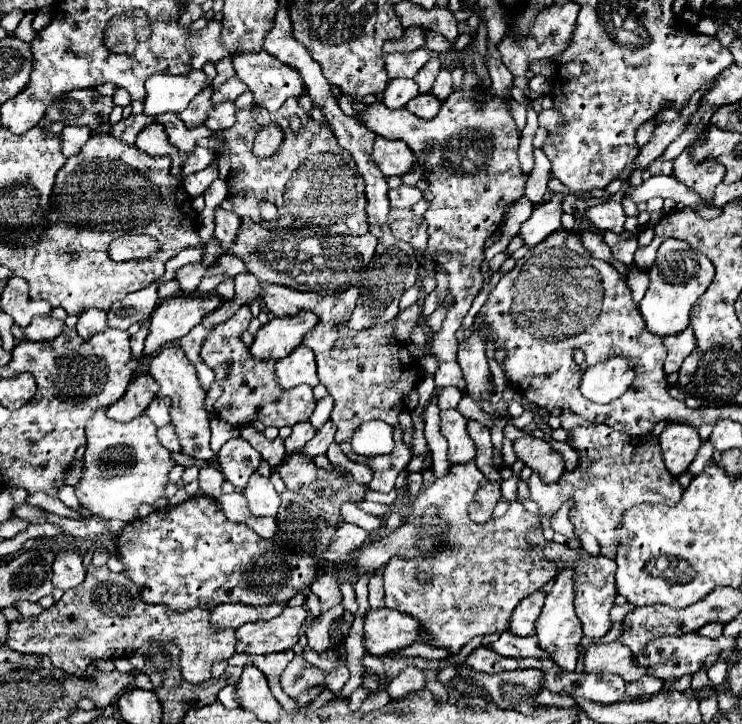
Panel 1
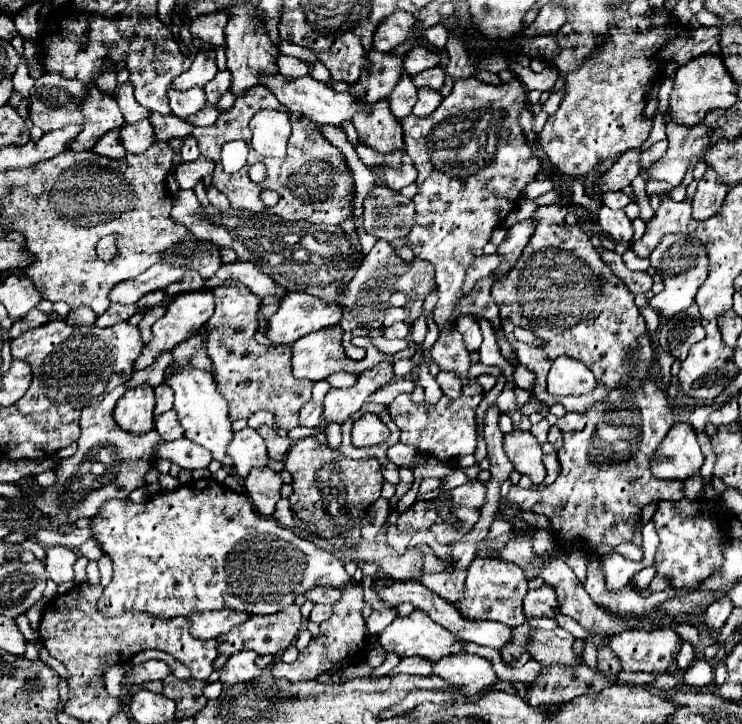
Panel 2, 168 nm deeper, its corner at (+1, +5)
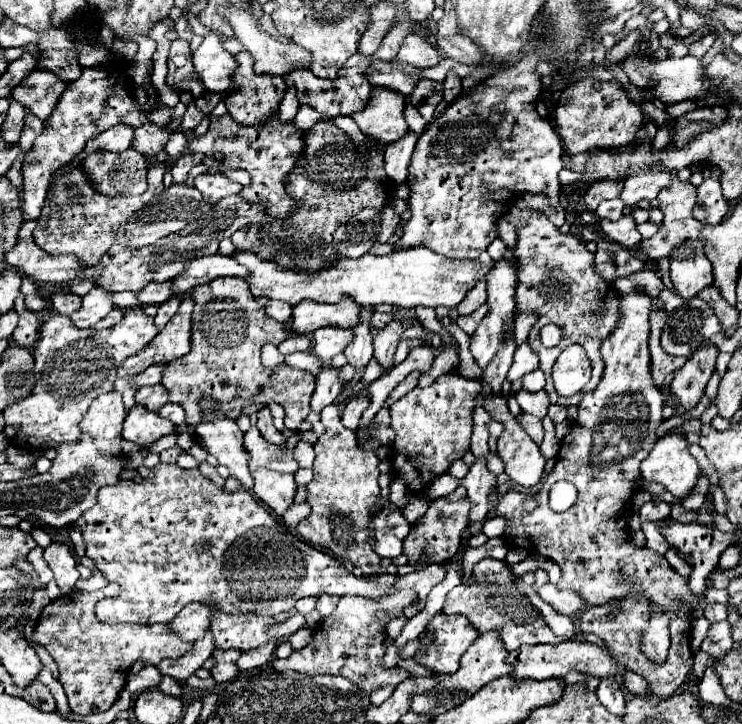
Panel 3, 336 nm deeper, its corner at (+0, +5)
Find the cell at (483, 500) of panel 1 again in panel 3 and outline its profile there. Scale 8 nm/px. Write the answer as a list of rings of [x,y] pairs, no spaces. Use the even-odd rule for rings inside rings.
[[[436,498],[430,502],[430,508],[426,514],[418,520],[418,524],[412,526],[408,536],[402,542],[402,554],[408,556],[408,564],[418,564],[422,562],[424,566],[428,564],[444,564],[448,562],[460,546],[460,532],[468,524],[468,510],[470,510],[470,500],[462,498],[458,502],[446,502],[444,498]]]

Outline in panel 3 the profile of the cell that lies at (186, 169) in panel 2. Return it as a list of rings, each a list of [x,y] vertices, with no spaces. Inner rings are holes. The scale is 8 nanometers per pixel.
[[[182,154],[174,164],[172,164],[172,178],[174,178],[174,184],[184,184],[186,178],[188,178],[188,172],[190,168],[194,168],[196,164],[200,164],[204,160],[204,154]]]

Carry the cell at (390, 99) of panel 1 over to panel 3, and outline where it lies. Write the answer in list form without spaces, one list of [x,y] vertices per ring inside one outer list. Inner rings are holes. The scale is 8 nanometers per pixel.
[[[406,106],[406,122],[408,122],[408,126],[410,126],[410,130],[414,132],[414,134],[422,134],[422,130],[426,130],[426,126],[428,126],[428,122],[418,114],[418,110],[414,108],[414,106]]]

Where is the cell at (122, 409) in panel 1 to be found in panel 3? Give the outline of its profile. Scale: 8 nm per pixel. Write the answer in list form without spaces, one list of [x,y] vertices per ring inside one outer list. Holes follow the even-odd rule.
[[[138,404],[128,412],[124,420],[124,432],[122,432],[124,440],[130,440],[138,446],[154,444],[162,436],[170,436],[170,434],[176,434],[174,422],[160,418],[156,412],[150,412]]]

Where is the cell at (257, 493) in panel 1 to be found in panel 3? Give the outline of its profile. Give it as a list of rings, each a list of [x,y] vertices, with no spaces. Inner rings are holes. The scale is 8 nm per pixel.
[[[258,468],[252,472],[254,478],[254,496],[266,504],[276,516],[282,516],[288,506],[294,504],[296,496],[296,480],[294,474],[282,474],[282,472],[270,472],[266,468]]]

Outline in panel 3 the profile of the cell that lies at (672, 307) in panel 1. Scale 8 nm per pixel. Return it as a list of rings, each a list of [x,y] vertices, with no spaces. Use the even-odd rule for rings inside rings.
[[[688,240],[672,252],[670,278],[674,282],[674,288],[678,290],[678,296],[682,296],[684,300],[694,298],[702,288],[712,286],[712,264],[706,258],[700,242]]]

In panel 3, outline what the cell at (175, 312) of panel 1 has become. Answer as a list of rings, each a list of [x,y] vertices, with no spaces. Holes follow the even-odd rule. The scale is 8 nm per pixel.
[[[184,298],[174,318],[160,330],[160,334],[138,354],[126,358],[122,366],[118,366],[118,376],[142,374],[148,366],[168,364],[174,358],[182,358],[190,352],[190,316],[194,310],[194,302]]]

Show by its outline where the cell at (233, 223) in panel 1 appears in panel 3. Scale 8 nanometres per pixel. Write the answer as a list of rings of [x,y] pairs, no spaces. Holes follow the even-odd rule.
[[[220,174],[196,176],[194,186],[202,192],[202,200],[208,202],[208,204],[216,204],[222,198],[238,194],[242,190],[242,186],[238,182],[232,182],[226,176],[220,176]]]

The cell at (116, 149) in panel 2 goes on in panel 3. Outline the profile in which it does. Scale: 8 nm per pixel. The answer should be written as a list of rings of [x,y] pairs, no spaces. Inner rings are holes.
[[[134,148],[112,154],[94,152],[82,164],[92,188],[104,196],[128,196],[142,194],[148,188],[146,182],[146,158],[142,158]]]

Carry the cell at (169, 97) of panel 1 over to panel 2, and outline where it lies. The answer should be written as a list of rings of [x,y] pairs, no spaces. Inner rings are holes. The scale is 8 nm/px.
[[[205,46],[199,50],[199,54],[195,56],[191,68],[183,74],[179,74],[175,80],[173,80],[173,88],[183,92],[183,90],[189,90],[189,88],[195,88],[195,86],[205,86],[215,74],[217,74],[217,66],[213,60],[207,58],[207,50],[211,46]]]

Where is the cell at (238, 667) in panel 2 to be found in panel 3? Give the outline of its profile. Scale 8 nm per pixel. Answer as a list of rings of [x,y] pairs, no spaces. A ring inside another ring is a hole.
[[[216,648],[212,656],[216,658],[216,664],[210,668],[210,674],[216,682],[226,682],[238,676],[238,666],[236,666],[236,660],[240,656],[238,650],[218,650]]]

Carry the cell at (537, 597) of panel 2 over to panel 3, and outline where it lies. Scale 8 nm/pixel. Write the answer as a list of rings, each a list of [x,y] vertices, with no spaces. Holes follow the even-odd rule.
[[[546,584],[540,590],[540,598],[544,602],[548,602],[556,612],[564,614],[564,616],[574,616],[576,612],[580,612],[582,608],[586,608],[586,602],[582,600],[582,596],[578,592],[572,590],[558,590],[554,584]]]

